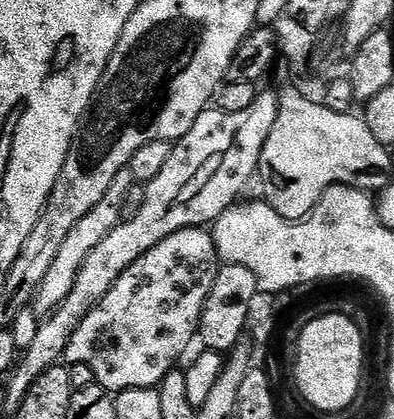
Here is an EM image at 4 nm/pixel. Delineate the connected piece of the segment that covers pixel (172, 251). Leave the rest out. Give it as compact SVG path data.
M206 227L186 228L177 234L169 234L169 238L157 242L153 250L141 254L133 266L125 269L109 294L105 294L105 298L101 298L101 302L89 310L81 326L73 330L73 338L69 338L69 346L63 352L63 360L68 365L89 366L89 370L93 370L95 383L112 394L134 388L158 389L166 376L176 371L178 364L175 363L190 346L191 339L196 339L199 319L215 281L215 273L220 267L215 240Z

